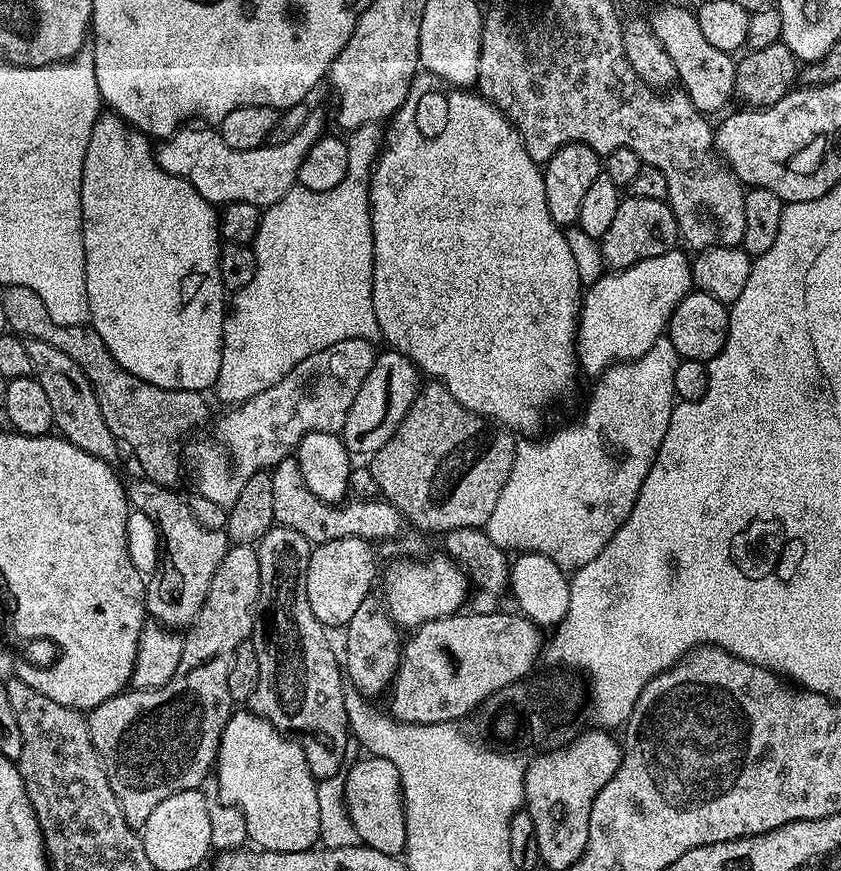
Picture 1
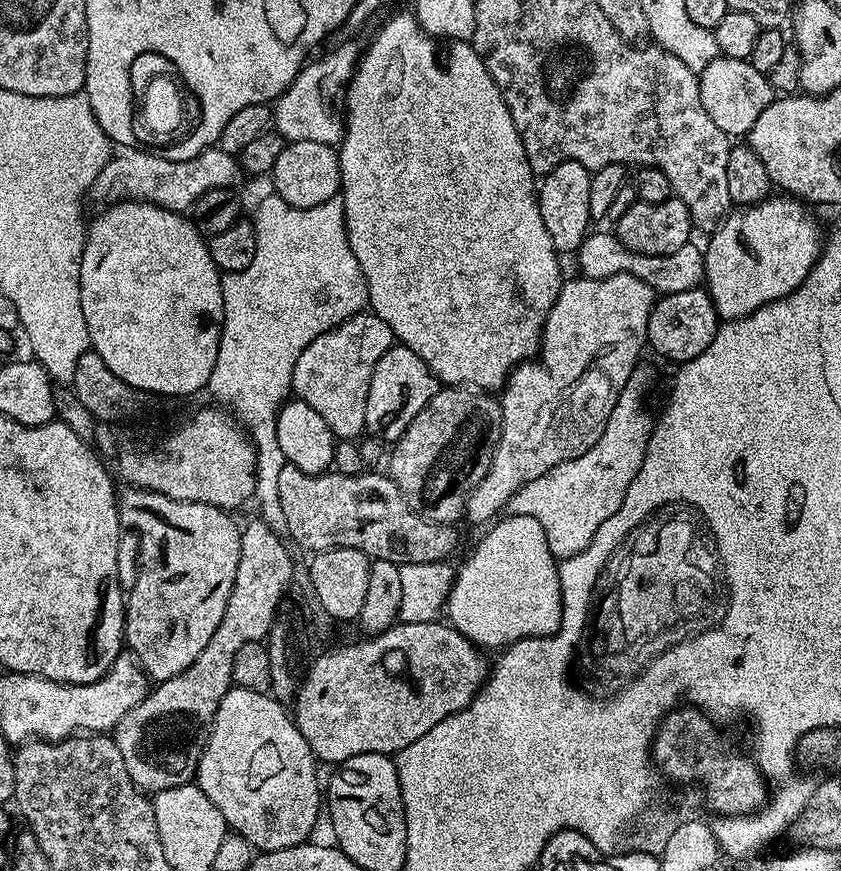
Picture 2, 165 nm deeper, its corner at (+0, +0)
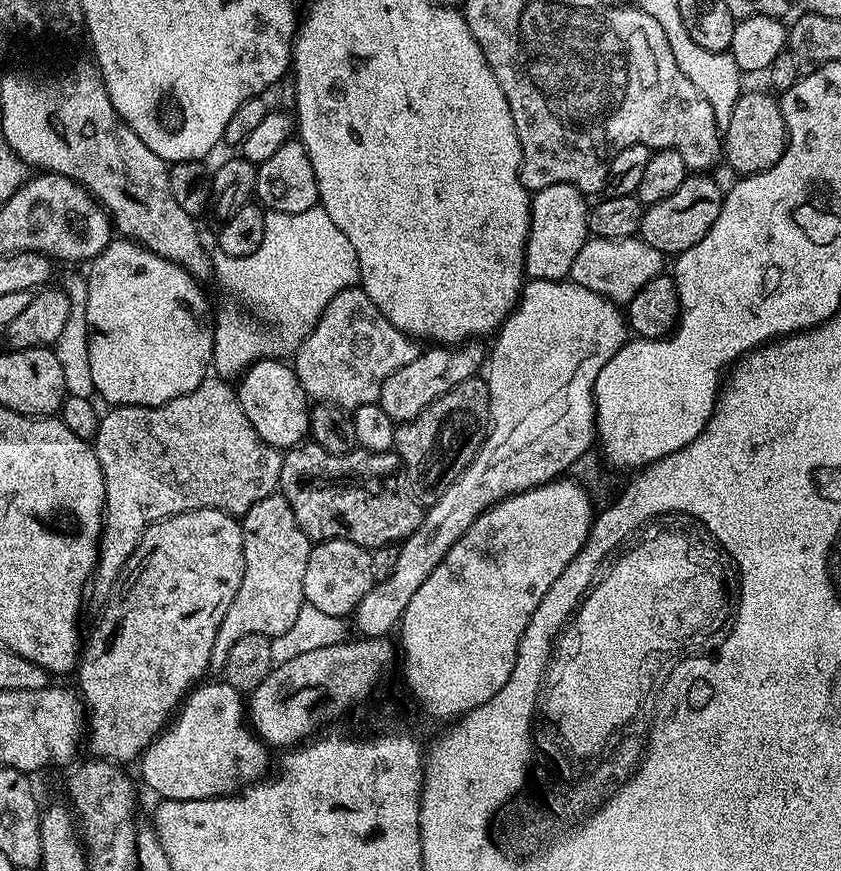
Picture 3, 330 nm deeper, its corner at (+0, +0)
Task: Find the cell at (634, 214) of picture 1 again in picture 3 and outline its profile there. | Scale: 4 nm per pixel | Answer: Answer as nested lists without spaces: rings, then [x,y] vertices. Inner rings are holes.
[[[689,174],[682,186],[678,186],[678,190],[670,194],[670,198],[662,198],[662,202],[645,207],[638,233],[640,239],[654,246],[654,250],[665,254],[679,254],[690,250],[698,242],[702,242],[710,226],[714,226],[724,205],[724,193],[725,189],[711,175]]]

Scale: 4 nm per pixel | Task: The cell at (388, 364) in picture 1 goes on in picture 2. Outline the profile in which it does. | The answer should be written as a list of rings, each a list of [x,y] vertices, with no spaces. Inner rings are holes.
[[[393,346],[389,352],[382,354],[378,358],[378,366],[374,366],[374,378],[370,378],[370,394],[366,398],[366,422],[364,423],[364,432],[369,437],[375,438],[381,442],[395,442],[399,440],[401,434],[414,422],[418,410],[422,410],[434,398],[438,391],[438,381],[436,375],[414,354],[414,350],[403,346]]]

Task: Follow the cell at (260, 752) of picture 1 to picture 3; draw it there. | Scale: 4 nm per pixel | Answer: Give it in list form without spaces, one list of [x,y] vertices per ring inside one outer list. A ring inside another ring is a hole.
[[[227,682],[208,683],[193,687],[178,709],[176,724],[175,720],[169,723],[139,757],[140,776],[157,792],[160,800],[205,800],[215,796],[230,796],[256,783],[269,771],[269,745],[250,727],[242,693]]]

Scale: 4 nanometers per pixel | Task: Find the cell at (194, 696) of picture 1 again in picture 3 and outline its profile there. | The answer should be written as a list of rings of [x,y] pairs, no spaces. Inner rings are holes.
[[[279,494],[254,502],[254,506],[243,513],[242,527],[244,573],[238,594],[234,594],[234,602],[230,602],[226,618],[222,618],[222,626],[218,626],[218,638],[214,638],[214,650],[208,663],[212,670],[223,669],[226,654],[230,654],[238,638],[246,638],[246,634],[262,634],[269,638],[284,634],[294,624],[305,603],[302,578],[306,578],[306,562],[310,558],[313,541],[298,526],[298,518],[294,518],[290,502]]]

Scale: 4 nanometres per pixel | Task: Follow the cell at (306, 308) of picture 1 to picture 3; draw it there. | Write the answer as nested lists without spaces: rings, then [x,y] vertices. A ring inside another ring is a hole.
[[[324,208],[302,210],[302,214],[265,211],[264,217],[266,234],[262,234],[262,246],[249,256],[227,257],[224,268],[217,267],[214,276],[226,291],[253,308],[269,328],[256,332],[255,326],[244,320],[224,320],[215,325],[211,367],[220,378],[239,377],[250,365],[284,354],[280,352],[295,353],[320,321],[326,306],[330,306],[330,298],[360,282],[358,254],[354,254],[350,238],[334,226],[334,218]]]

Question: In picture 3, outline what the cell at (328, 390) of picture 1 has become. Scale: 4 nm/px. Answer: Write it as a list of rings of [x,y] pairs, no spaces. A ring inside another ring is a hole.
[[[357,286],[330,298],[330,306],[326,306],[314,330],[296,349],[294,367],[309,401],[355,410],[377,403],[386,378],[390,378],[394,370],[402,370],[402,366],[414,362],[421,351],[421,345],[398,330],[398,326],[374,306],[364,289]]]

